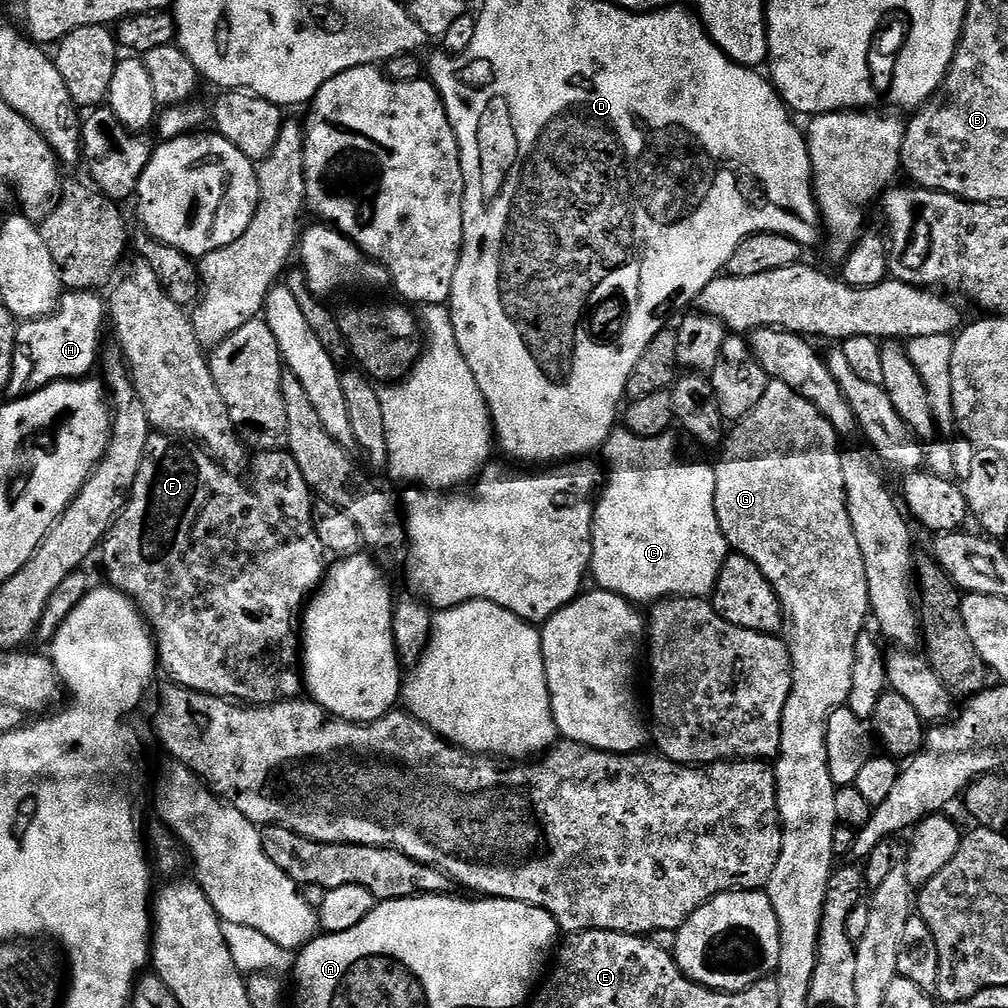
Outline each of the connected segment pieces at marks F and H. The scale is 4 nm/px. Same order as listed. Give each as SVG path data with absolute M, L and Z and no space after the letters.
M167 434L149 435L146 442L146 454L142 458L142 466L138 470L138 478L132 487L132 494L123 512L116 517L116 522L108 535L102 541L104 552L104 568L108 571L107 583L126 593L133 604L140 609L149 629L154 633L156 655L161 669L168 671L173 685L189 688L192 692L201 692L217 696L223 700L243 702L248 706L262 704L281 704L287 700L301 699L306 685L302 679L302 660L298 655L298 621L302 609L310 594L324 582L330 567L329 557L324 551L318 533L314 531L312 506L314 494L302 478L302 470L298 470L298 462L287 450L280 452L264 452L252 464L252 488L243 484L236 477L235 471L229 470L223 464L212 459L207 451L200 446L187 448L187 443Z
M68 290L61 295L60 303L48 316L43 316L37 320L23 321L16 329L16 356L18 357L18 372L19 375L15 377L14 388L17 388L17 393L24 394L36 392L40 388L45 388L48 384L54 384L58 380L83 380L93 375L92 367L97 367L98 357L101 355L102 347L100 348L100 339L104 336L104 328L106 332L106 300L100 297L95 291L89 290L86 292L77 292L75 290Z

